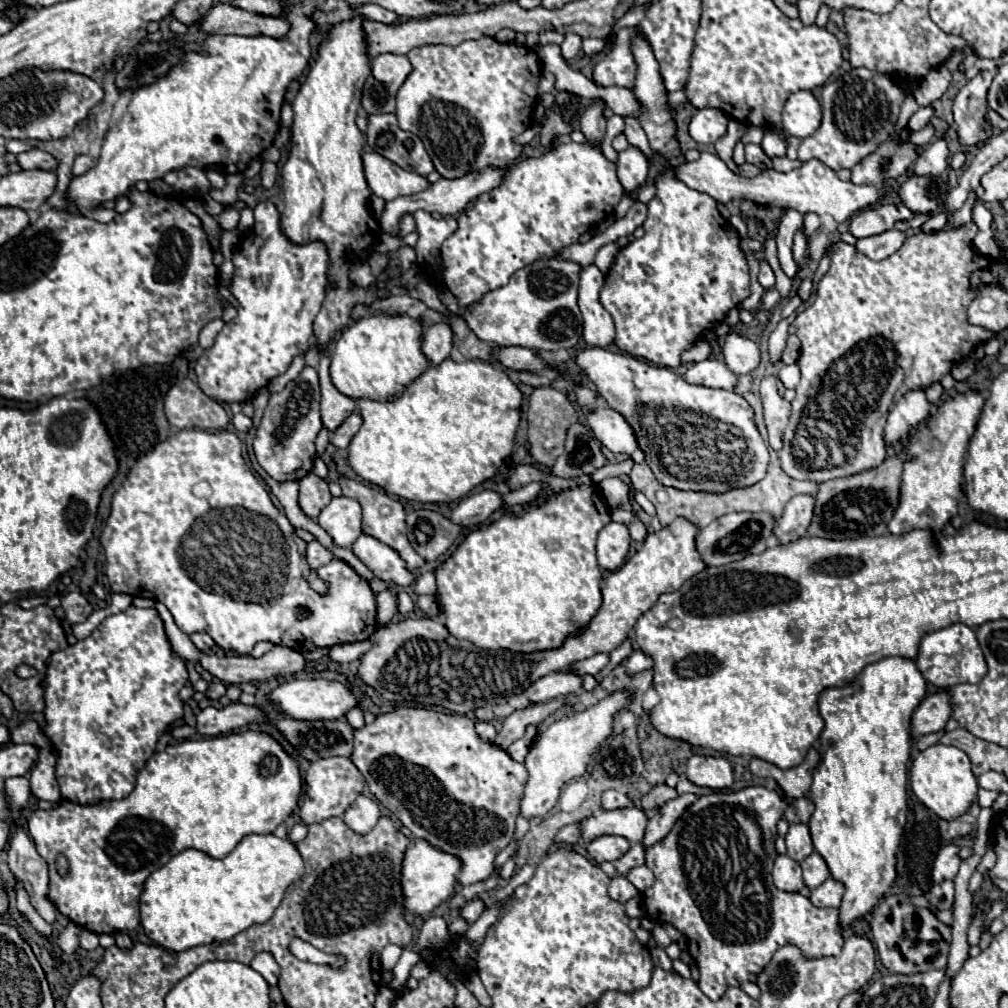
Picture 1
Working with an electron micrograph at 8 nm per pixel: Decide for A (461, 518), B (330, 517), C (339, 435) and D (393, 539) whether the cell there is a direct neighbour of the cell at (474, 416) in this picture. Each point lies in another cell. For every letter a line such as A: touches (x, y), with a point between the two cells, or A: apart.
A: touches (464, 496)
B: apart
C: touches (358, 428)
D: touches (379, 488)

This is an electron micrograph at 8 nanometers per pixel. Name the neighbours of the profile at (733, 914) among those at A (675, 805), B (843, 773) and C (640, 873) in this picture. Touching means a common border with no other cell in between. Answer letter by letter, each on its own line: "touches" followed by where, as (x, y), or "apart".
A: touches (673, 825)
B: touches (839, 922)
C: touches (654, 877)

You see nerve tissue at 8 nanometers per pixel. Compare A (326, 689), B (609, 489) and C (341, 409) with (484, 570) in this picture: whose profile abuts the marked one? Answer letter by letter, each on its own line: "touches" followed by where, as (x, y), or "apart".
A: apart
B: touches (601, 498)
C: apart

